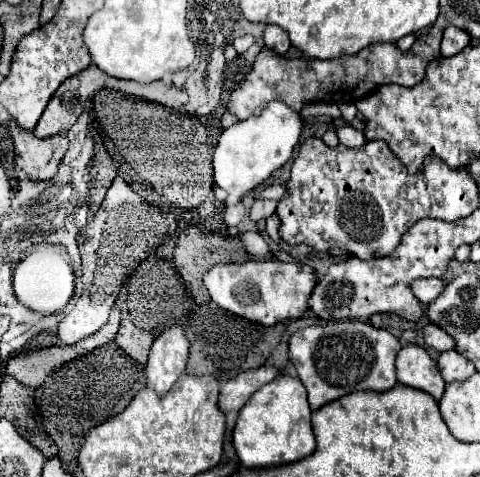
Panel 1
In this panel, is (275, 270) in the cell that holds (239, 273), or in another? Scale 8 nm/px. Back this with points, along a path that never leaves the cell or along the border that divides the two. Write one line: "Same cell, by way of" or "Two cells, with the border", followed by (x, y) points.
Same cell, by way of (257, 269)

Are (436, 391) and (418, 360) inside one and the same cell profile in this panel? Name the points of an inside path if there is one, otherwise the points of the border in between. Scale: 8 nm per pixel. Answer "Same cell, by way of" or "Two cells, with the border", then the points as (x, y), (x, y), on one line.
Same cell, by way of (419, 379)

